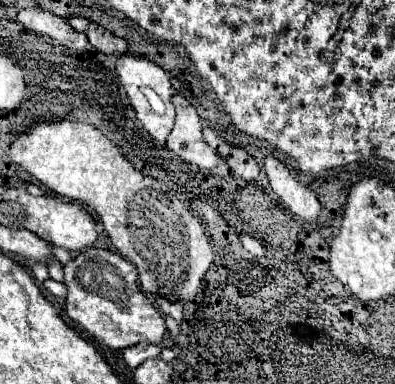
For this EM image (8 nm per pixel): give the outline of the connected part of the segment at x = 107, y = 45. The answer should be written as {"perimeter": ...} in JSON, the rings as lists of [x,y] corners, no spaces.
{"perimeter":[[[70,16],[68,18],[68,24],[74,28],[74,30],[84,30],[86,36],[88,36],[88,42],[100,50],[102,54],[110,54],[110,56],[122,56],[128,48],[126,40],[124,38],[118,38],[114,36],[112,32],[104,30],[102,26],[94,24],[94,22],[86,22],[86,18],[80,18],[80,16]]]}

